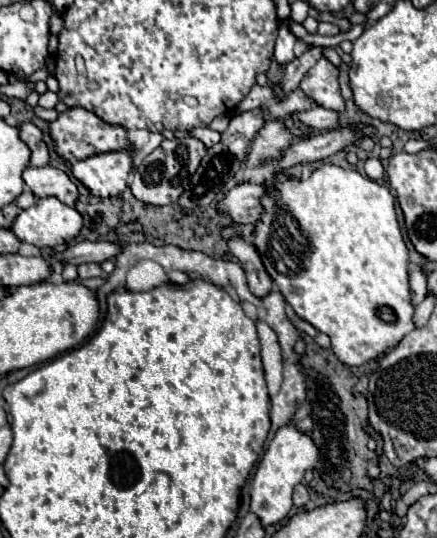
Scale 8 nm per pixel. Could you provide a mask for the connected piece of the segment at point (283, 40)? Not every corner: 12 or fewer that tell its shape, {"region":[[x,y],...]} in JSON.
{"region":[[287,26],[278,29],[275,60],[285,66],[295,58],[295,36]]}

